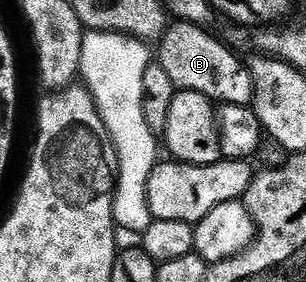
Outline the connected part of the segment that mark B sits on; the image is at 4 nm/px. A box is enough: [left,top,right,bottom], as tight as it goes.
[158,21,255,106]

